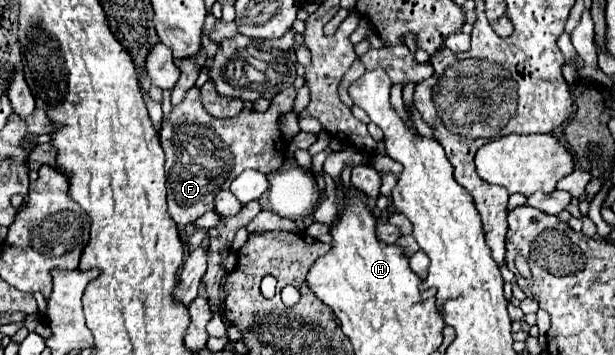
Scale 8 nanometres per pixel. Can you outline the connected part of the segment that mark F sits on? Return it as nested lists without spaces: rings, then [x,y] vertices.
[[[191,88],[185,94],[185,100],[177,104],[169,116],[161,122],[161,146],[165,150],[165,174],[167,174],[167,204],[169,214],[177,226],[187,226],[203,212],[213,210],[213,196],[219,190],[227,190],[229,184],[247,168],[259,172],[275,172],[281,168],[283,158],[287,156],[287,144],[283,142],[281,132],[277,132],[277,116],[281,110],[271,102],[267,112],[243,110],[239,116],[229,120],[217,120],[209,116],[201,104],[201,92]]]

